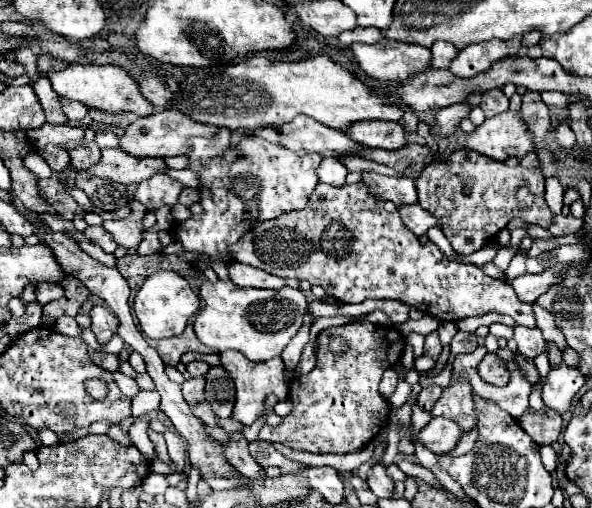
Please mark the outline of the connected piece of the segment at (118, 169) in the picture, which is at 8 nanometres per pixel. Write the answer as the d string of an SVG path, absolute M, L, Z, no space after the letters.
M109 148L103 150L103 158L89 170L89 174L109 178L121 184L137 184L165 170L167 164L163 158L149 158L149 156L135 158L119 148Z

